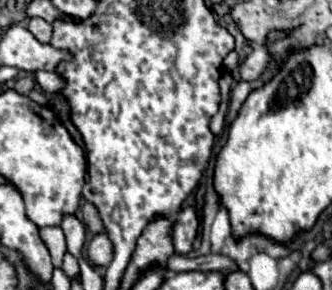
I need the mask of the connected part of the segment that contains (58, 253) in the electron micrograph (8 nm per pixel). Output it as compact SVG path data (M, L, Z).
M43 227L43 229L39 229L39 235L41 235L43 243L47 245L47 249L51 253L53 265L61 267L63 255L67 251L67 247L65 247L65 235L63 235L61 227Z

